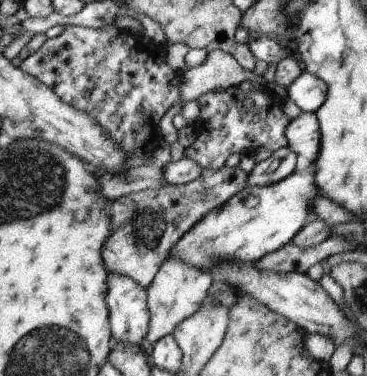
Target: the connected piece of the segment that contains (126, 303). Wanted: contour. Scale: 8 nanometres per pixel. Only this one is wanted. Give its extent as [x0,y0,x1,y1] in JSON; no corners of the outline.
[105,271,149,346]

